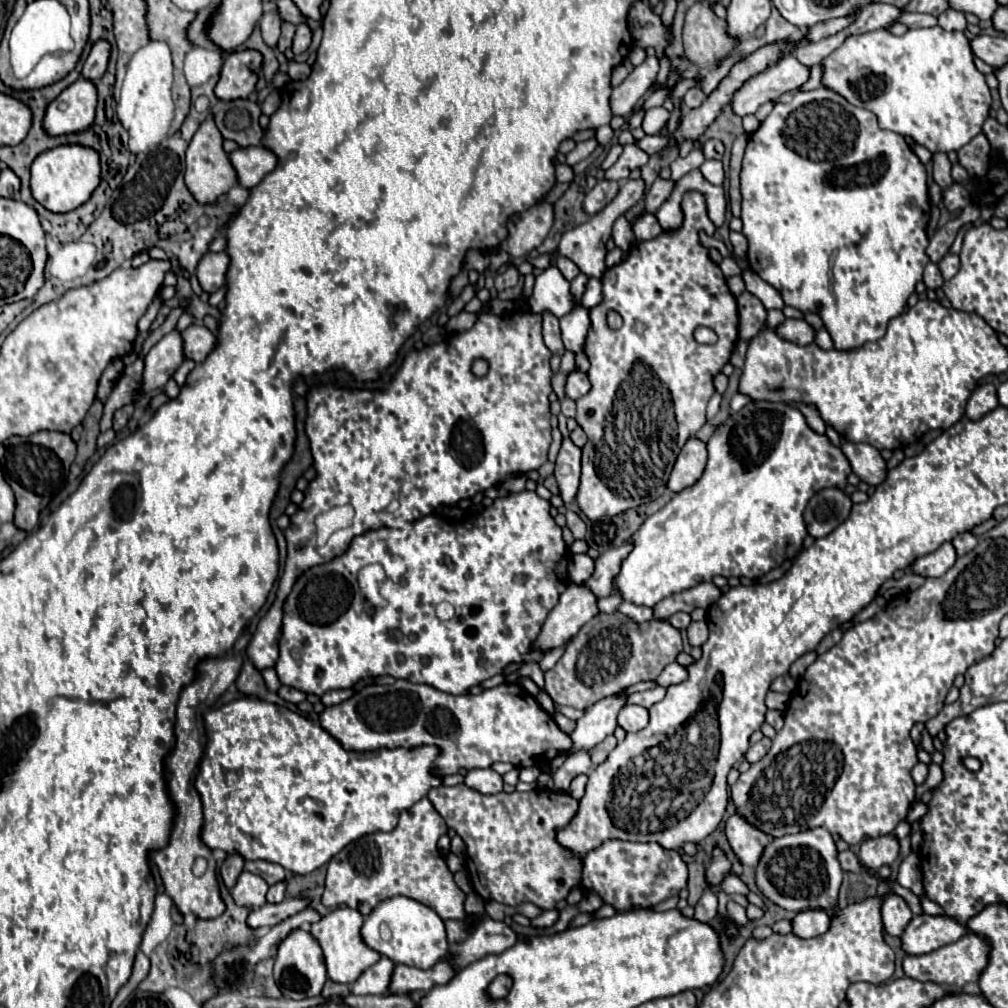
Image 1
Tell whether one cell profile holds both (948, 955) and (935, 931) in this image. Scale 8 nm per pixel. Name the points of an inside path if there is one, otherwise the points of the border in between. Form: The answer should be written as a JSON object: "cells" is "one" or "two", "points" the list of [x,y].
{"cells":"two","points":[[907,955],[933,953],[933,950],[938,950],[943,946],[957,942],[968,931]]}

